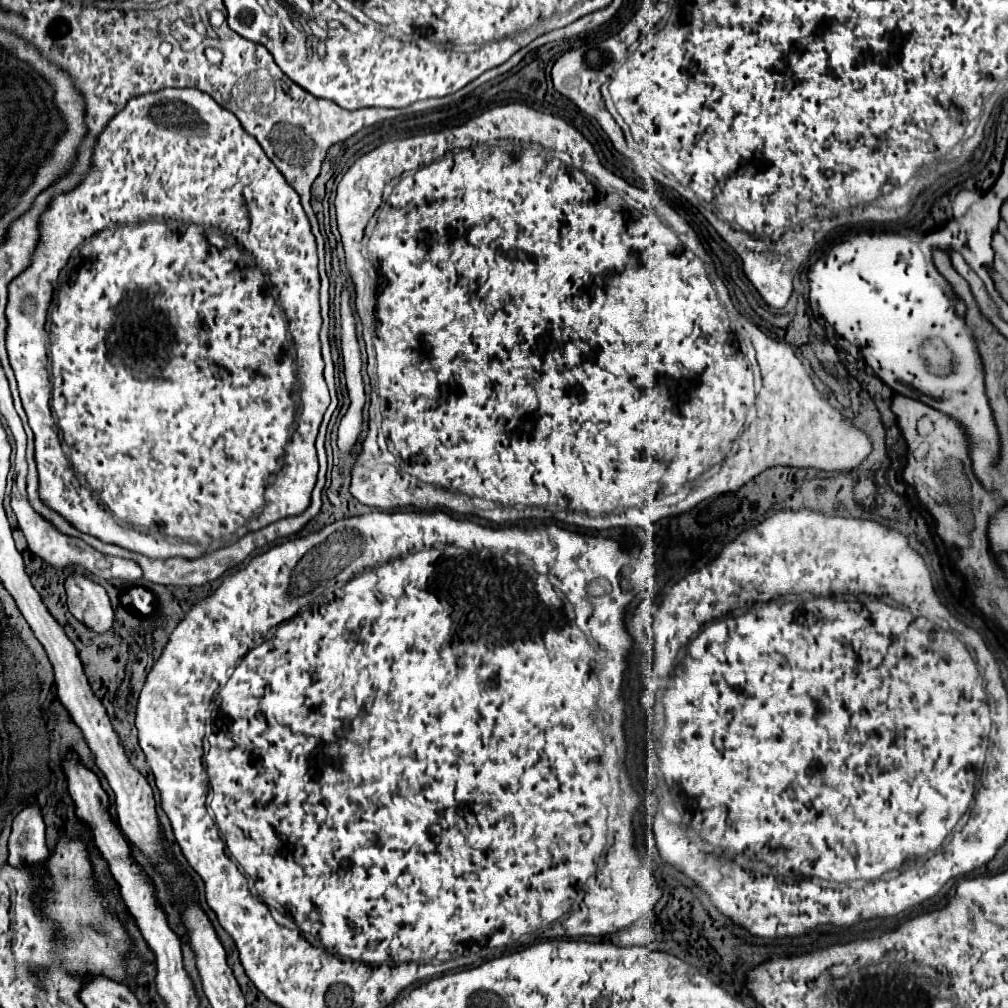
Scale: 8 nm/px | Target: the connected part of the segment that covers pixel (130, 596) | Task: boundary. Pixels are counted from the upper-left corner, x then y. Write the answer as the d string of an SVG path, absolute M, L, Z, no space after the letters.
M132 586L130 590L126 590L126 594L120 596L120 600L122 600L124 608L136 610L140 614L154 612L154 608L156 608L154 596L146 588L142 588L142 586Z

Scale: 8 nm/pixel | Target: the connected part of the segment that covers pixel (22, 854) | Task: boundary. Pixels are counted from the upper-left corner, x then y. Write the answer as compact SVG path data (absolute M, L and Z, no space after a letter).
M26 806L12 822L12 834L8 840L8 862L12 866L22 866L22 864L38 864L44 862L48 856L48 848L46 848L46 838L44 838L46 826L40 814L40 806Z

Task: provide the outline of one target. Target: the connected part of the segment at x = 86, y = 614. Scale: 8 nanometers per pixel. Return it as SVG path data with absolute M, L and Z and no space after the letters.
M72 572L68 574L64 588L66 588L66 604L80 622L84 622L90 630L98 634L112 628L114 610L102 586L98 586L96 582L78 572Z

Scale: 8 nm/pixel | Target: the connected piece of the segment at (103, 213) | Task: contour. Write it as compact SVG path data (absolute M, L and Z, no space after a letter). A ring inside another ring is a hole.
M166 88L154 94L132 98L126 104L124 112L116 114L106 126L106 130L100 134L96 150L94 150L92 170L84 178L84 182L76 190L56 196L50 208L42 214L40 234L42 238L34 252L32 266L24 270L18 278L14 278L12 284L8 286L6 348L8 348L9 362L18 380L22 406L28 414L30 428L36 436L40 498L44 500L44 504L48 504L52 510L62 514L80 532L88 532L100 538L102 542L118 544L152 558L168 558L168 556L196 558L196 556L202 556L202 552L216 550L216 544L210 544L210 540L222 540L226 536L232 536L240 526L244 526L240 530L246 534L252 530L260 530L272 524L274 520L297 516L304 512L304 508L308 508L310 504L310 492L316 484L316 474L318 474L318 458L316 458L314 440L316 440L322 416L330 404L330 394L322 374L324 360L320 354L322 316L320 316L320 300L318 300L320 276L318 276L316 240L310 232L310 222L306 212L302 210L300 196L296 194L296 190L292 190L286 184L284 176L270 162L270 158L260 148L260 144L250 134L244 132L238 118L230 110L216 104L208 94L196 88L182 88L182 90ZM26 302L34 302L32 312L24 310ZM52 302L56 302L52 310L54 326L50 328L50 332L46 332L46 314ZM290 338L292 338L292 348L296 354L296 362L294 362L294 354L288 350ZM296 384L298 384L296 388L298 408L292 398L292 388ZM116 520L120 524L134 526L146 532L132 532L132 528L120 528Z

